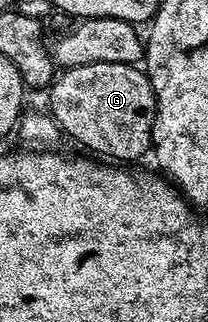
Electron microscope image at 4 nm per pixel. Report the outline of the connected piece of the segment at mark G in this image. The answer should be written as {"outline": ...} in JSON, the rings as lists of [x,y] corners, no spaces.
{"outline":[[[120,63],[68,67],[52,82],[49,94],[49,114],[58,123],[60,132],[66,138],[68,135],[76,139],[81,146],[96,151],[91,152],[96,156],[127,161],[123,159],[139,159],[151,151],[155,90],[151,88],[146,70]]]}

